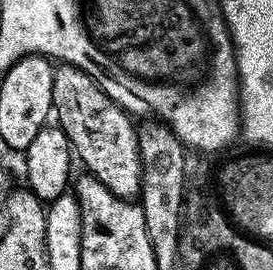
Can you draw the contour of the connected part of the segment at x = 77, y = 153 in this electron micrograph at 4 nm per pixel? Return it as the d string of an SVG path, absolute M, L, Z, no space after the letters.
M68 63L55 67L51 106L57 126L69 137L74 158L87 166L86 174L101 181L109 193L134 200L143 189L143 162L139 156L139 132L136 124L131 124L132 116L104 93L89 73Z

